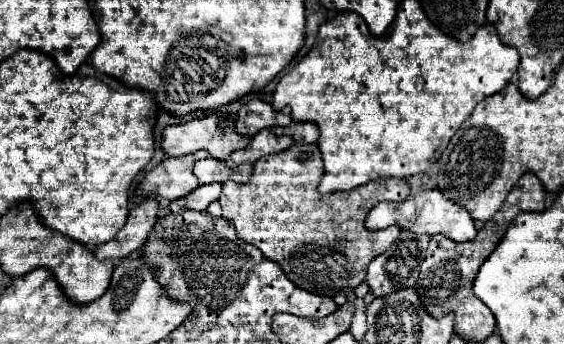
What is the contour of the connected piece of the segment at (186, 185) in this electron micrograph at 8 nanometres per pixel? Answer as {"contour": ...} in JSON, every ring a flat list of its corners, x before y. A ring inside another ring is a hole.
{"contour":[[199,150,195,154,187,154,181,158,165,158,159,166,155,166,151,172,145,174,139,188,145,194,153,194,165,200,177,200,185,194,193,192,199,184,193,176,193,164,201,158,207,158,209,154,205,150]]}

